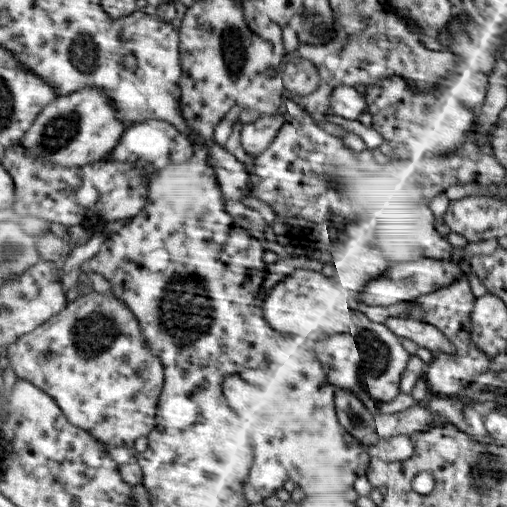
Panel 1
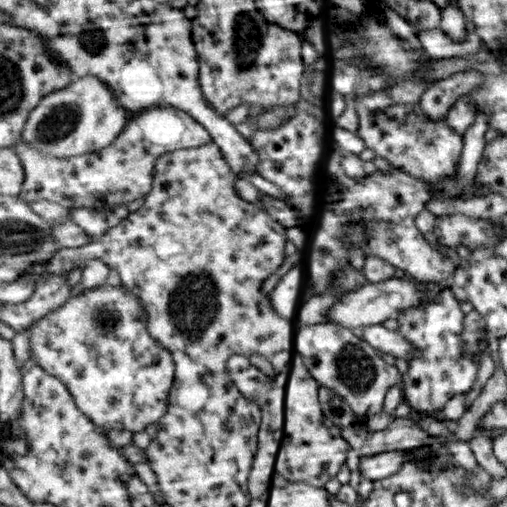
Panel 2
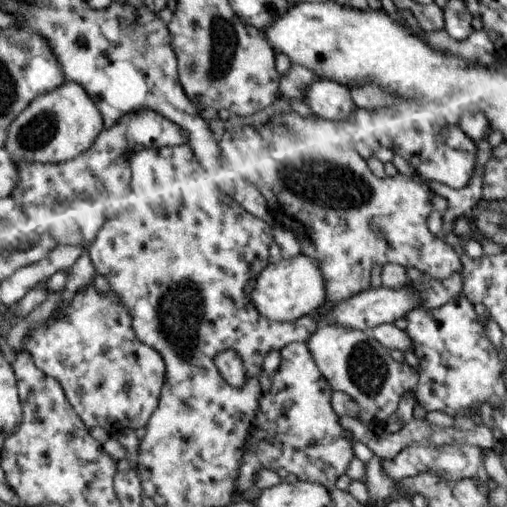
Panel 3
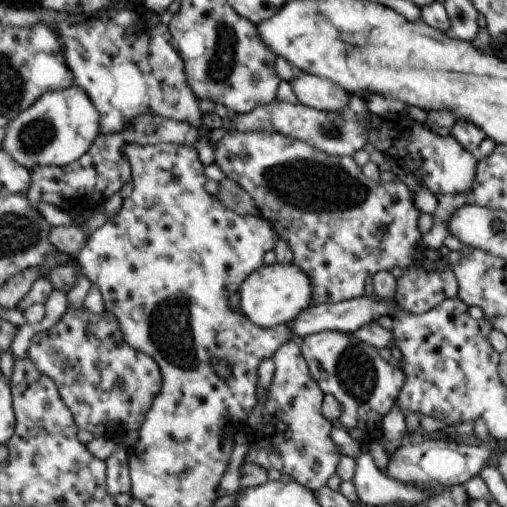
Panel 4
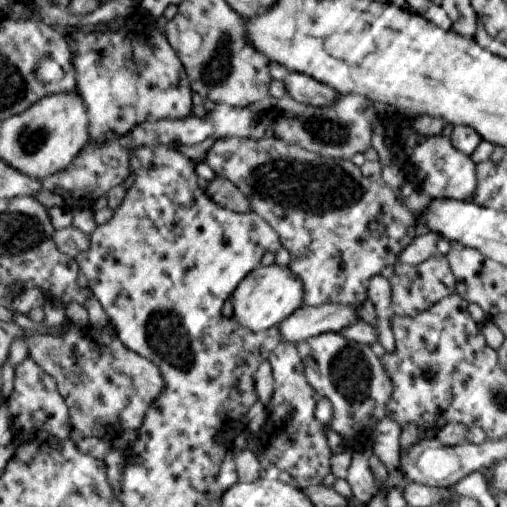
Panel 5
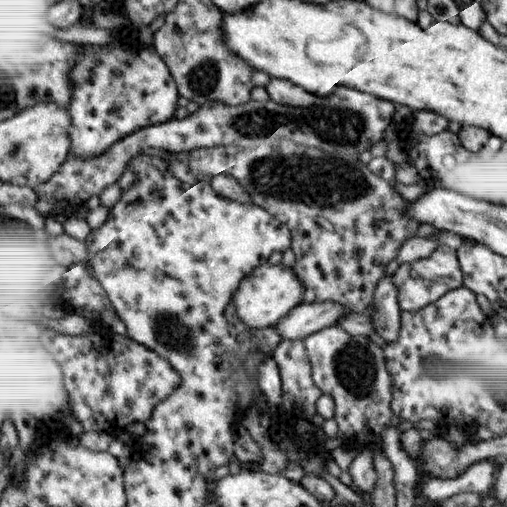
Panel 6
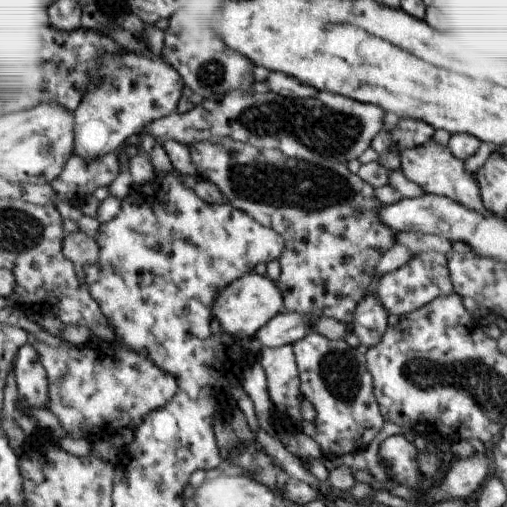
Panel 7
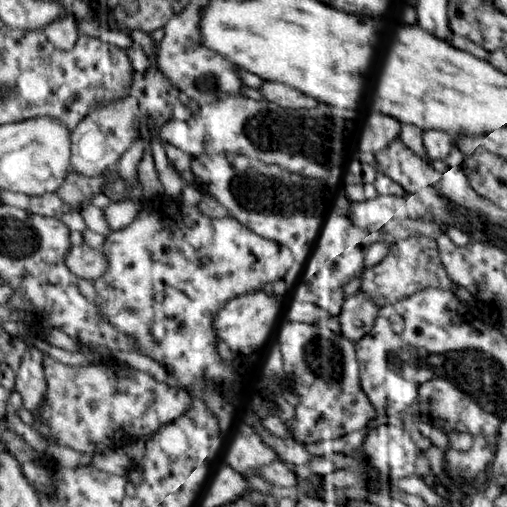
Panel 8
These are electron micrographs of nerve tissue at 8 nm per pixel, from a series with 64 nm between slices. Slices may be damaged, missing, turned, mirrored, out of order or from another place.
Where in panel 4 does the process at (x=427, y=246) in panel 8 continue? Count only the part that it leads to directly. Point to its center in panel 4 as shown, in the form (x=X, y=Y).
(x=419, y=291)

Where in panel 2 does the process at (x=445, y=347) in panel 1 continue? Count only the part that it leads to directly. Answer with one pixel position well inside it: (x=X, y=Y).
(x=381, y=339)

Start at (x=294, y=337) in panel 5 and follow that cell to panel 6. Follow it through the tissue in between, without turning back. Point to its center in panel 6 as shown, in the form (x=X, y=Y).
(x=307, y=319)

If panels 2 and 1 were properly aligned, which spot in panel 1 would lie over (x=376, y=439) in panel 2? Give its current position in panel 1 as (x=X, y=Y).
(x=389, y=424)

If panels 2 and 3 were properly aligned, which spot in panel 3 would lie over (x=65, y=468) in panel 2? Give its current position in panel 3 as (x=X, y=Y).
(x=62, y=465)

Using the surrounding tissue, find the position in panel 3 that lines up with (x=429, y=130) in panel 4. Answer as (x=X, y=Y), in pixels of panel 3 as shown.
(x=433, y=126)

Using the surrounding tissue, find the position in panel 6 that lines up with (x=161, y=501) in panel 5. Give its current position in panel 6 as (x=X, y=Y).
(x=171, y=495)

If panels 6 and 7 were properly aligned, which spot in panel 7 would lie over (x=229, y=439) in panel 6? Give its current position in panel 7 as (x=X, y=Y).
(x=219, y=445)

